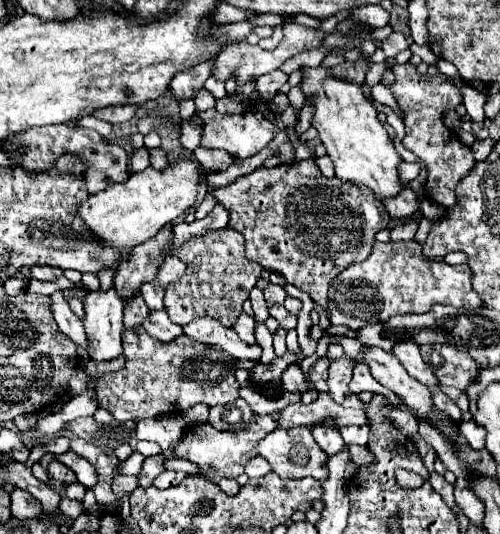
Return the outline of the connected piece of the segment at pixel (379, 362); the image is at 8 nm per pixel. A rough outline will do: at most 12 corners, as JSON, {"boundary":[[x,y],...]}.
{"boundary":[[341,339],[353,365],[367,365],[381,385],[445,433],[457,427],[433,407],[431,391],[411,379],[393,353]]}

